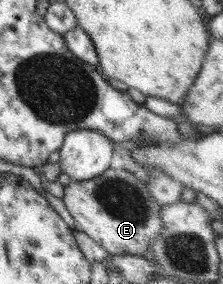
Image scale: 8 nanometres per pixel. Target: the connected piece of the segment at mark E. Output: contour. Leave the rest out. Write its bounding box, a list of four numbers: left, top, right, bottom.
[63,168,164,256]

